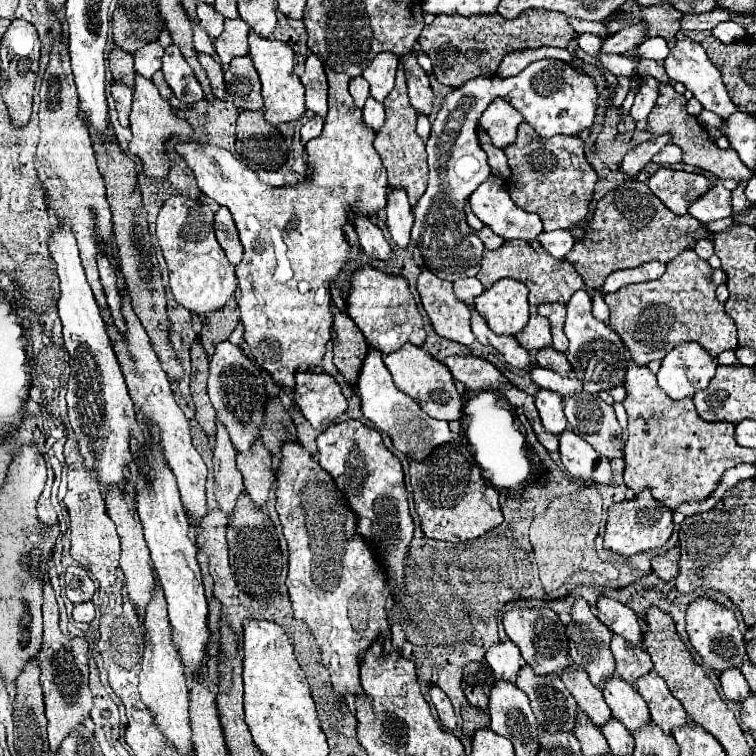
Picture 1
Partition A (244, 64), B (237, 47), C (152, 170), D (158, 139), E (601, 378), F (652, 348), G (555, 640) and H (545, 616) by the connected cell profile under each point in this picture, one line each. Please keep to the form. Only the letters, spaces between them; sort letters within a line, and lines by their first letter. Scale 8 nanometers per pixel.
A
B
C D
E
F
G H

